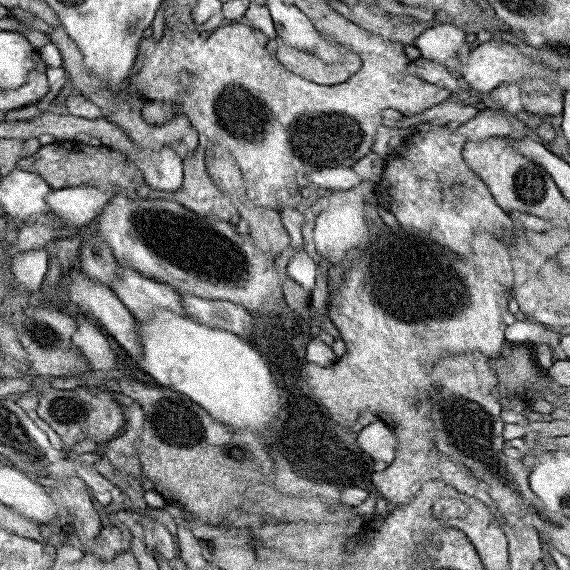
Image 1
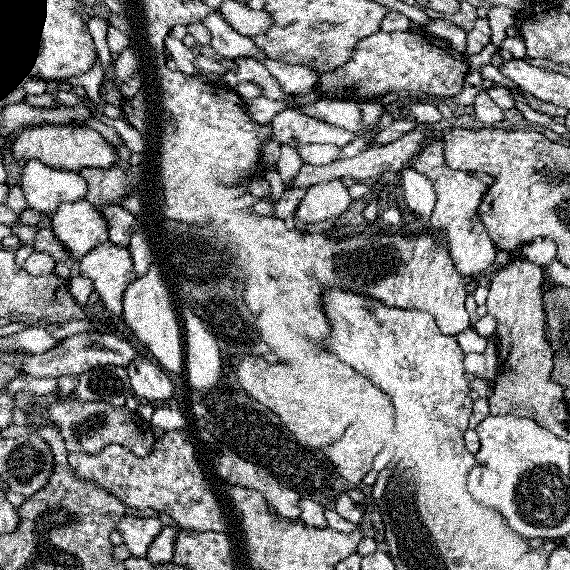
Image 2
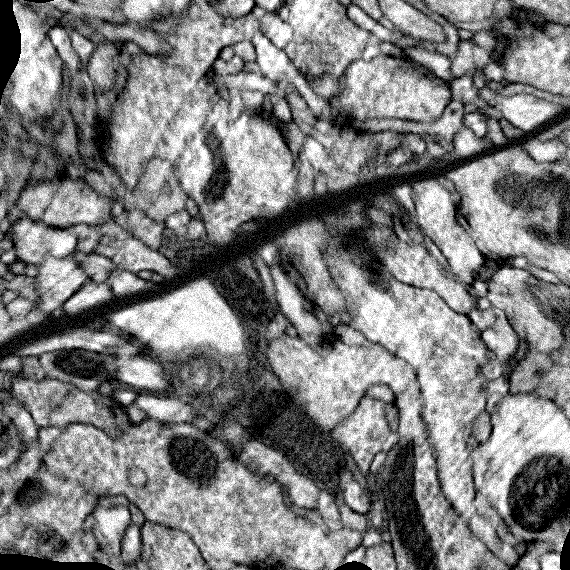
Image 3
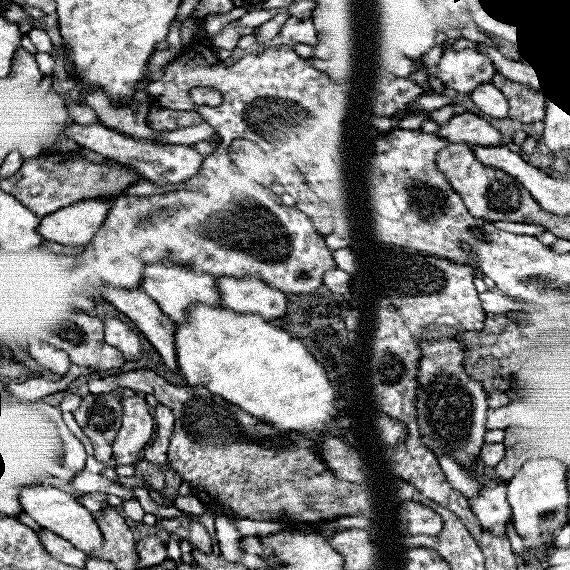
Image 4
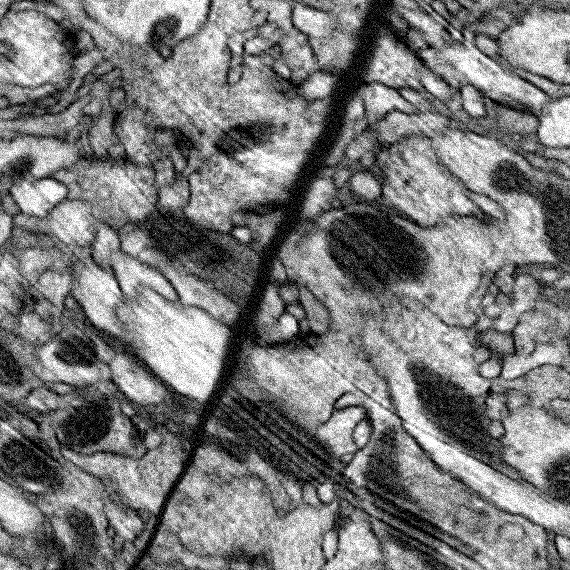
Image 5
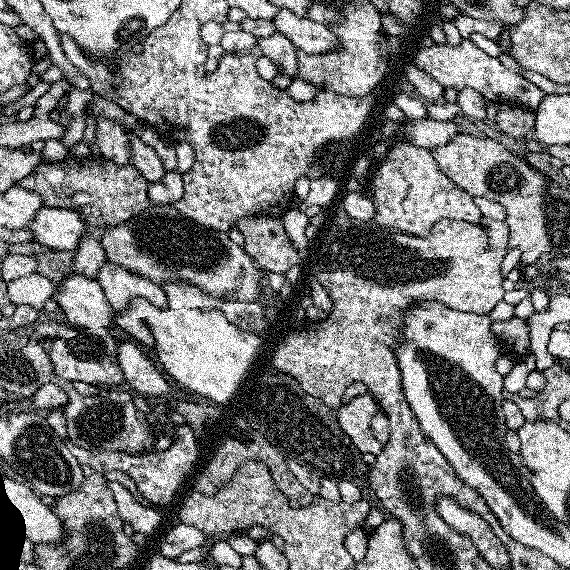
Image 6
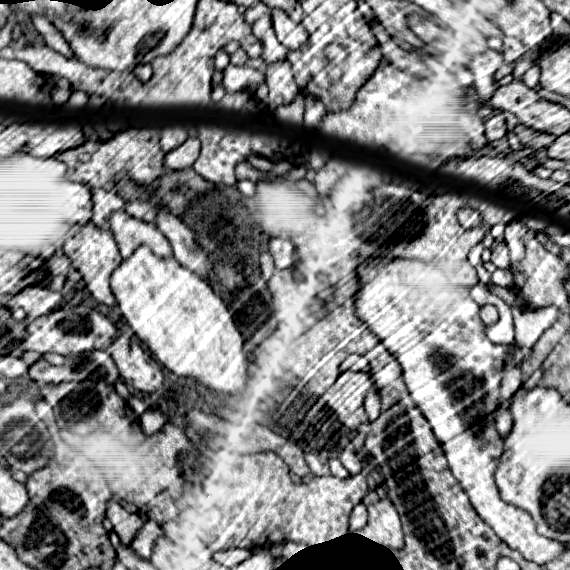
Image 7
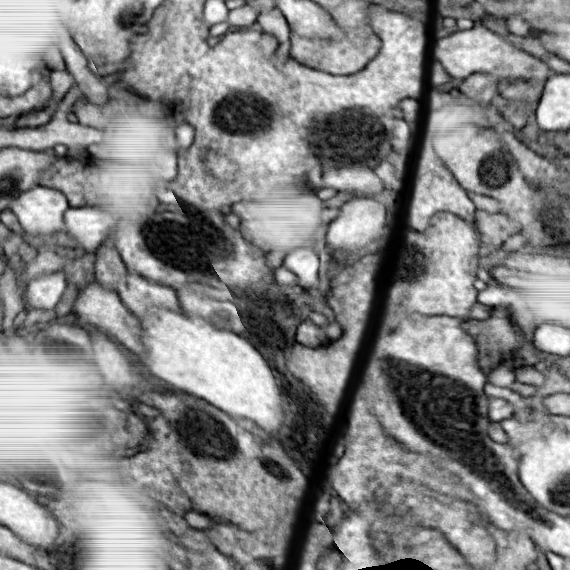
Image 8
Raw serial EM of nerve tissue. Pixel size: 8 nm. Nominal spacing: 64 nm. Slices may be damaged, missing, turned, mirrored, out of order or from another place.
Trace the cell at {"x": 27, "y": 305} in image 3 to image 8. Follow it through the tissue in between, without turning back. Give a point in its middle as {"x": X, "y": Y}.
{"x": 47, "y": 263}

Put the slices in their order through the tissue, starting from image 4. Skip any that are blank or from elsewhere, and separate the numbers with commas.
4, 1, 8, 6, 5, 7, 2, 3

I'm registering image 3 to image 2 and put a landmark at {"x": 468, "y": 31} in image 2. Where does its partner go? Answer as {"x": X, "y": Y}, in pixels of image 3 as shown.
{"x": 449, "y": 55}

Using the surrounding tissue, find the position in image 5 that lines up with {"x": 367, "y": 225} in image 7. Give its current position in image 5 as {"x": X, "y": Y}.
{"x": 343, "y": 247}

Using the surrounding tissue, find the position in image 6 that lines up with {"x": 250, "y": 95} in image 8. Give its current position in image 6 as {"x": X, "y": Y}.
{"x": 250, "y": 115}

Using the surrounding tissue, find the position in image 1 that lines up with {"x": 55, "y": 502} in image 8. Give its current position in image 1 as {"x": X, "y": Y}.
{"x": 44, "y": 479}

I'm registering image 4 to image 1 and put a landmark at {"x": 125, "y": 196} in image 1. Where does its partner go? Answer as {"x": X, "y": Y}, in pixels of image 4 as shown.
{"x": 122, "y": 204}

